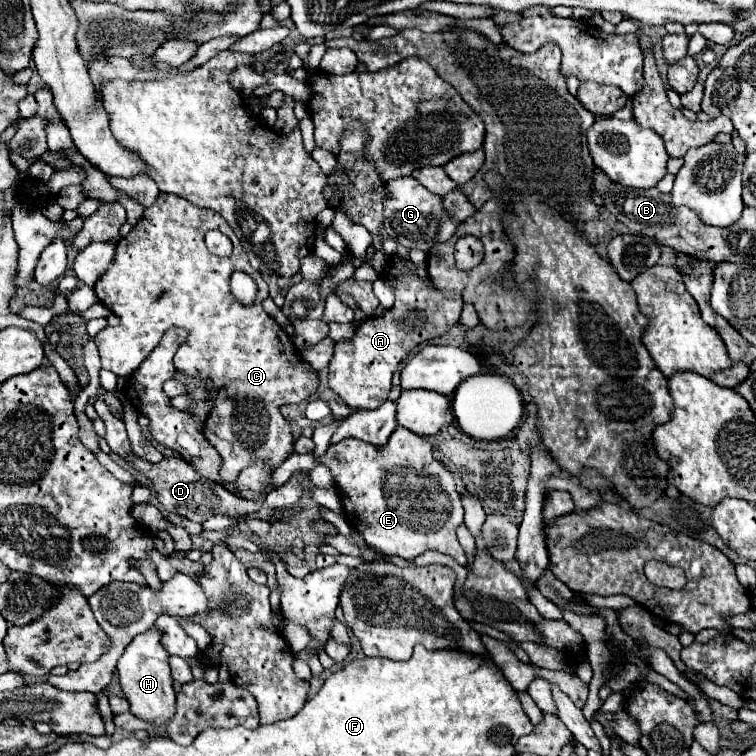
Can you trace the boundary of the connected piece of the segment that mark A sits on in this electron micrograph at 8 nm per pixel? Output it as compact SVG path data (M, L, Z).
M392 258L388 268L396 280L396 302L380 318L366 318L358 328L352 342L338 342L334 358L330 360L330 388L352 408L374 410L388 400L392 388L392 376L398 364L410 354L410 350L430 338L446 334L460 318L460 298L446 298L440 290L428 288L428 278L418 278L408 272L406 258Z

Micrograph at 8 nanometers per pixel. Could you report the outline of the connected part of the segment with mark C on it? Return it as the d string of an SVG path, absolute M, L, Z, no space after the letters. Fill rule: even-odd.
M160 194L154 206L150 206L144 212L142 220L130 230L130 234L116 244L116 258L108 266L106 274L96 282L94 290L98 300L120 318L118 326L108 326L94 336L104 370L110 370L118 376L128 378L150 356L150 352L158 346L162 334L168 328L182 326L190 330L188 342L182 344L182 348L174 356L174 368L178 372L184 372L190 378L200 380L204 388L214 392L214 402L204 422L204 436L208 436L208 442L218 450L218 454L224 460L222 476L226 476L228 480L234 480L242 468L252 464L252 460L268 460L268 464L272 464L272 470L276 470L276 464L282 464L282 460L292 452L292 446L294 446L290 428L254 428L258 424L272 426L272 422L266 422L264 416L262 416L262 422L254 420L254 414L256 414L254 400L274 408L280 408L282 404L298 404L316 394L318 376L314 372L304 370L304 362L298 358L298 352L290 336L272 316L264 312L262 300L268 296L268 284L264 282L262 274L250 266L240 240L236 238L234 230L222 220L218 212L198 208L190 204L188 200L178 198L174 194ZM208 230L220 230L232 240L234 250L230 256L220 258L208 252L204 244L204 236ZM234 268L250 274L258 286L256 300L250 306L240 304L232 296L230 274L234 272ZM238 398L244 398L252 406L228 406L228 402L238 404L236 402Z

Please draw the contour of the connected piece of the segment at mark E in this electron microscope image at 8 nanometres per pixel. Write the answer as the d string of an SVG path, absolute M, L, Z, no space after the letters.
M398 426L386 446L372 446L356 438L346 438L328 448L324 454L324 464L328 464L332 478L336 480L336 490L342 500L342 510L346 522L362 534L362 538L384 552L386 556L400 556L404 560L412 560L426 550L436 550L452 556L460 566L466 566L466 554L456 538L456 528L462 522L464 510L460 504L460 492L454 476L434 460L432 446L420 438L418 434L408 432L404 426Z

